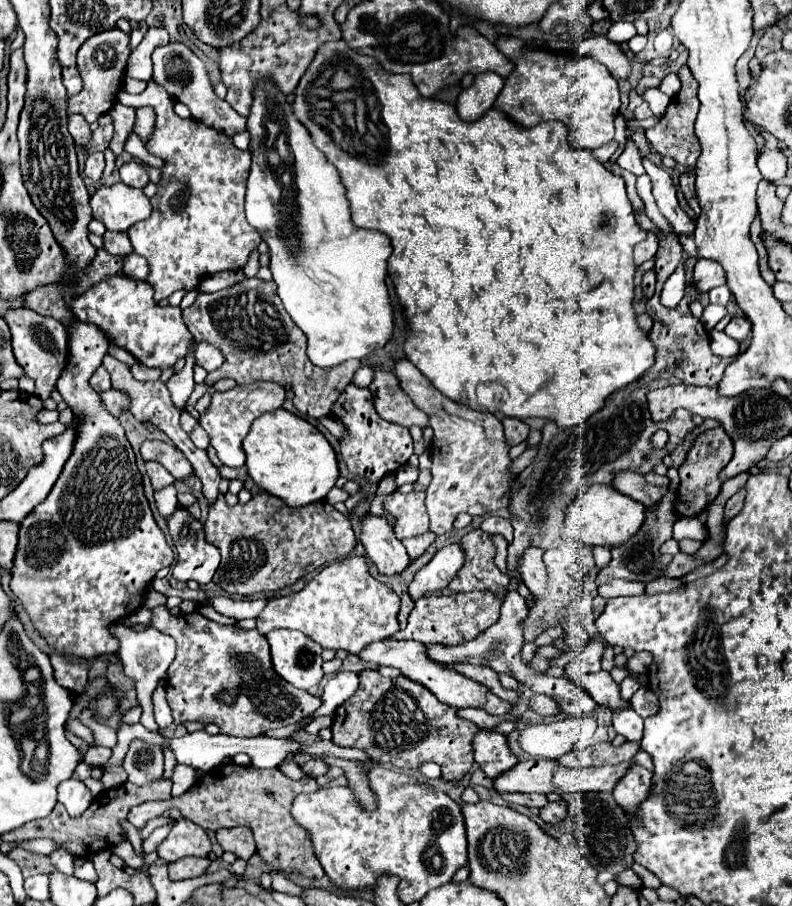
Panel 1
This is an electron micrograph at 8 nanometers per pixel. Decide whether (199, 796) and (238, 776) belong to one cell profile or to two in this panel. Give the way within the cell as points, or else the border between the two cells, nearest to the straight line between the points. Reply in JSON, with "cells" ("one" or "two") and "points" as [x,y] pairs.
{"cells":"one","points":[[221,792]]}

